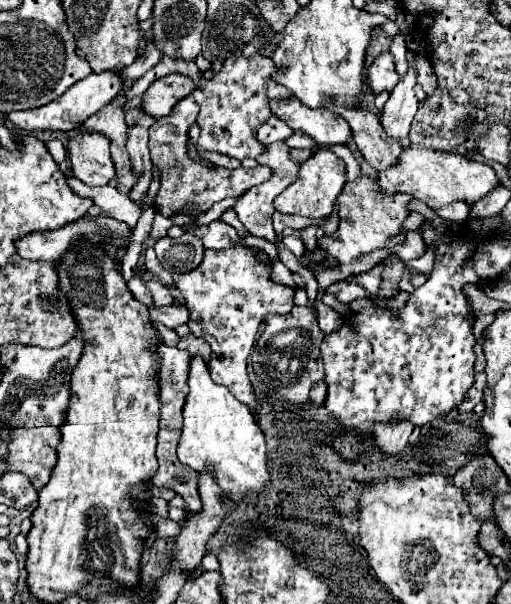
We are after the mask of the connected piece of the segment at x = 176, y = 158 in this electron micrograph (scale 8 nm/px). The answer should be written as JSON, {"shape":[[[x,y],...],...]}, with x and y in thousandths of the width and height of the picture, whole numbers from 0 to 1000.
{"shape":[[[374,159],[358,162],[354,169],[342,172],[331,192],[311,195],[303,209],[292,215],[292,248],[295,248],[295,265],[299,272],[315,281],[315,311],[303,328],[303,344],[319,358],[335,361],[350,354],[354,348],[370,348],[374,341],[386,341],[393,351],[405,351],[421,334],[432,334],[436,328],[468,328],[476,325],[487,311],[519,301],[530,295],[530,278],[526,275],[499,275],[499,278],[464,278],[464,281],[444,281],[432,275],[397,275],[370,262],[366,252],[366,219],[382,205],[389,175]]]}

